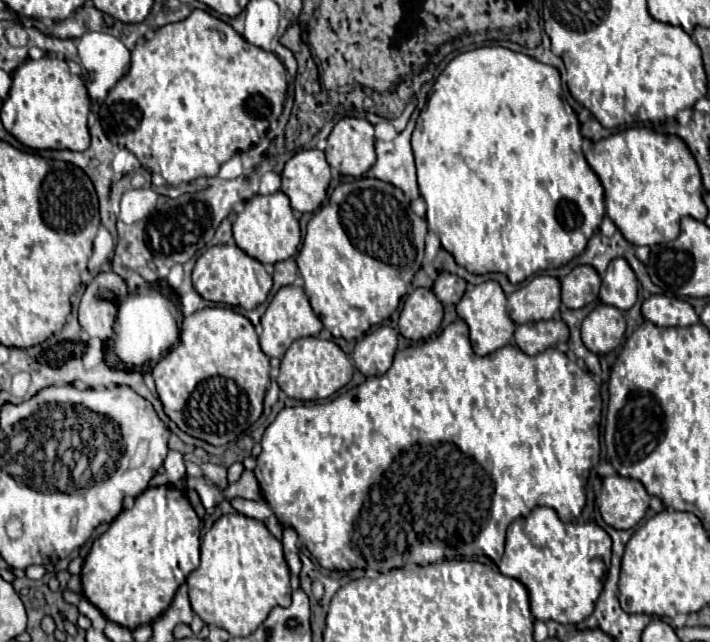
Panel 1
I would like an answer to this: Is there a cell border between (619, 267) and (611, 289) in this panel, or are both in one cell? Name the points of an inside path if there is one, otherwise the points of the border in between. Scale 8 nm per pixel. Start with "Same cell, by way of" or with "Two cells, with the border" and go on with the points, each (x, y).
Same cell, by way of (615, 283)

